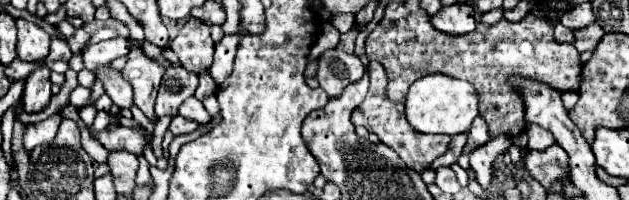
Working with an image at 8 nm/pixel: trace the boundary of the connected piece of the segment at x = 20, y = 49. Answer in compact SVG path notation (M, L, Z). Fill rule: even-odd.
M16 18L16 26L18 26L18 46L16 46L18 58L26 62L44 60L50 44L50 34L46 34L36 22L24 18Z

